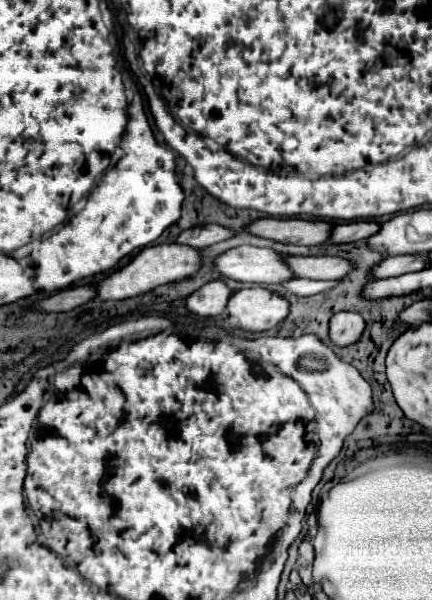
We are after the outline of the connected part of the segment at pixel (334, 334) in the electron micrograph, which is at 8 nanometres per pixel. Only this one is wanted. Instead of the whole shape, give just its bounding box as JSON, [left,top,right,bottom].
[329,312,366,346]

